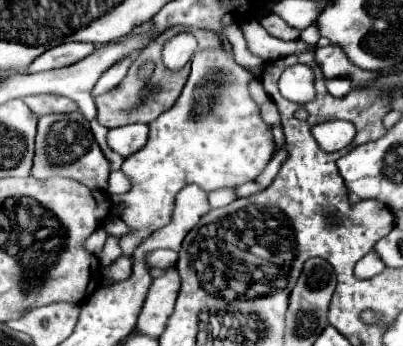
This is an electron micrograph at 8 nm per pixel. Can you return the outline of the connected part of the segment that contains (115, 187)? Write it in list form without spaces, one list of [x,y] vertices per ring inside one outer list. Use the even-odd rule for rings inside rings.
[[[113,171],[111,177],[109,177],[109,193],[111,195],[121,195],[121,193],[127,193],[131,189],[131,179],[121,171]]]

